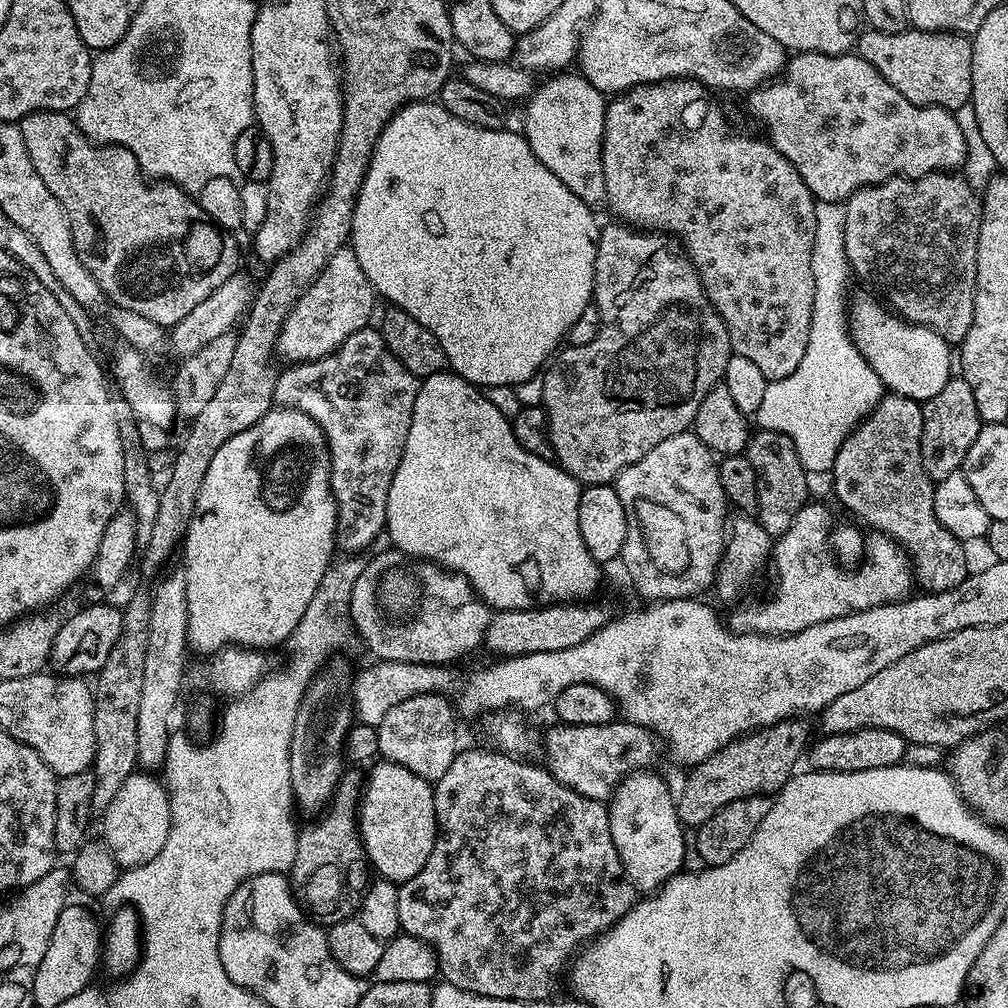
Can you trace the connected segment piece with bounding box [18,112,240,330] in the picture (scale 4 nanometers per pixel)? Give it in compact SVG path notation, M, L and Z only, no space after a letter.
M31 112L29 116L22 117L18 123L22 134L22 142L26 142L26 154L30 154L30 162L34 162L34 170L38 170L38 175L41 176L42 182L46 182L50 194L54 194L54 198L58 198L58 202L62 202L62 206L70 218L70 230L74 234L74 250L78 250L78 258L82 262L82 266L86 266L86 270L90 270L90 274L94 274L94 282L98 282L98 286L104 292L105 297L109 301L113 300L113 305L116 308L134 310L134 314L143 314L145 318L151 318L152 321L158 322L164 329L168 330L173 325L181 322L182 318L194 309L194 306L209 298L210 294L222 286L227 279L237 275L239 268L236 267L240 264L240 248L236 245L236 242L229 243L228 248L222 248L222 244L220 244L220 254L218 254L218 258L212 266L196 266L188 258L188 238L190 238L192 230L196 226L210 226L212 221L202 220L202 218L208 218L207 214L200 209L199 203L183 188L179 188L177 184L153 182L145 176L140 171L138 158L134 158L134 154L130 150L120 148L117 144L101 146L92 143L86 133L76 125L75 119L66 112Z

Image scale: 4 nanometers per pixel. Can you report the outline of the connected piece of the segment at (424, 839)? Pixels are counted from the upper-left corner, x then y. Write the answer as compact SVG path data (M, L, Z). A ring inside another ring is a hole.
M381 759L379 763L374 765L372 773L369 771L366 776L366 787L358 808L358 831L360 841L364 843L364 853L367 854L369 865L374 869L375 875L392 880L399 886L414 878L414 874L418 874L418 870L426 866L426 858L430 858L430 850L434 850L438 825L434 810L433 785L394 762Z

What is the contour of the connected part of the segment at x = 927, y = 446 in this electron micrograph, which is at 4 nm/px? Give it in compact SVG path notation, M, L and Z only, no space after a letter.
M950 378L934 398L923 401L922 407L922 466L926 466L926 474L930 474L934 482L939 482L963 469L964 459L970 454L970 446L974 446L974 438L978 438L982 421L978 406L974 406L974 390L970 390L963 378Z

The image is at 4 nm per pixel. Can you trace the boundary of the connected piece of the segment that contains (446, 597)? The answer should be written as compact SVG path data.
M391 550L392 552L380 552L373 560L369 559L365 563L362 574L358 577L358 582L354 585L352 597L349 600L349 617L351 627L354 632L364 639L364 644L373 652L373 657L380 660L397 660L398 662L410 662L411 664L439 664L441 666L449 666L455 660L460 660L463 656L468 656L477 647L483 645L484 632L488 629L490 619L490 609L479 596L472 590L472 585L468 583L468 579L461 576L458 572L450 572L446 568L440 567L439 564L433 564L430 560L422 560L415 556L408 555L407 552L399 550Z

